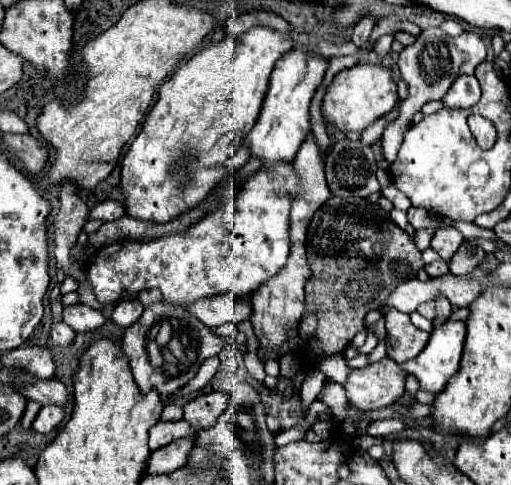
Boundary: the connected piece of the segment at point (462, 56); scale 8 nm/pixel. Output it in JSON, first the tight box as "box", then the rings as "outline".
{"box":[381,28,487,162],"outline":[[[435,28],[423,30],[417,36],[415,44],[403,48],[403,52],[399,54],[397,66],[401,70],[401,76],[409,84],[409,96],[401,102],[399,116],[385,126],[385,132],[381,136],[383,154],[385,154],[387,162],[395,162],[397,150],[399,150],[401,140],[403,140],[403,132],[405,132],[405,128],[411,126],[415,112],[419,112],[425,102],[443,98],[447,94],[447,90],[451,88],[451,84],[457,80],[457,76],[473,74],[475,68],[485,60],[485,52],[487,52],[485,42],[477,32],[463,32],[457,38],[437,38]]]}

